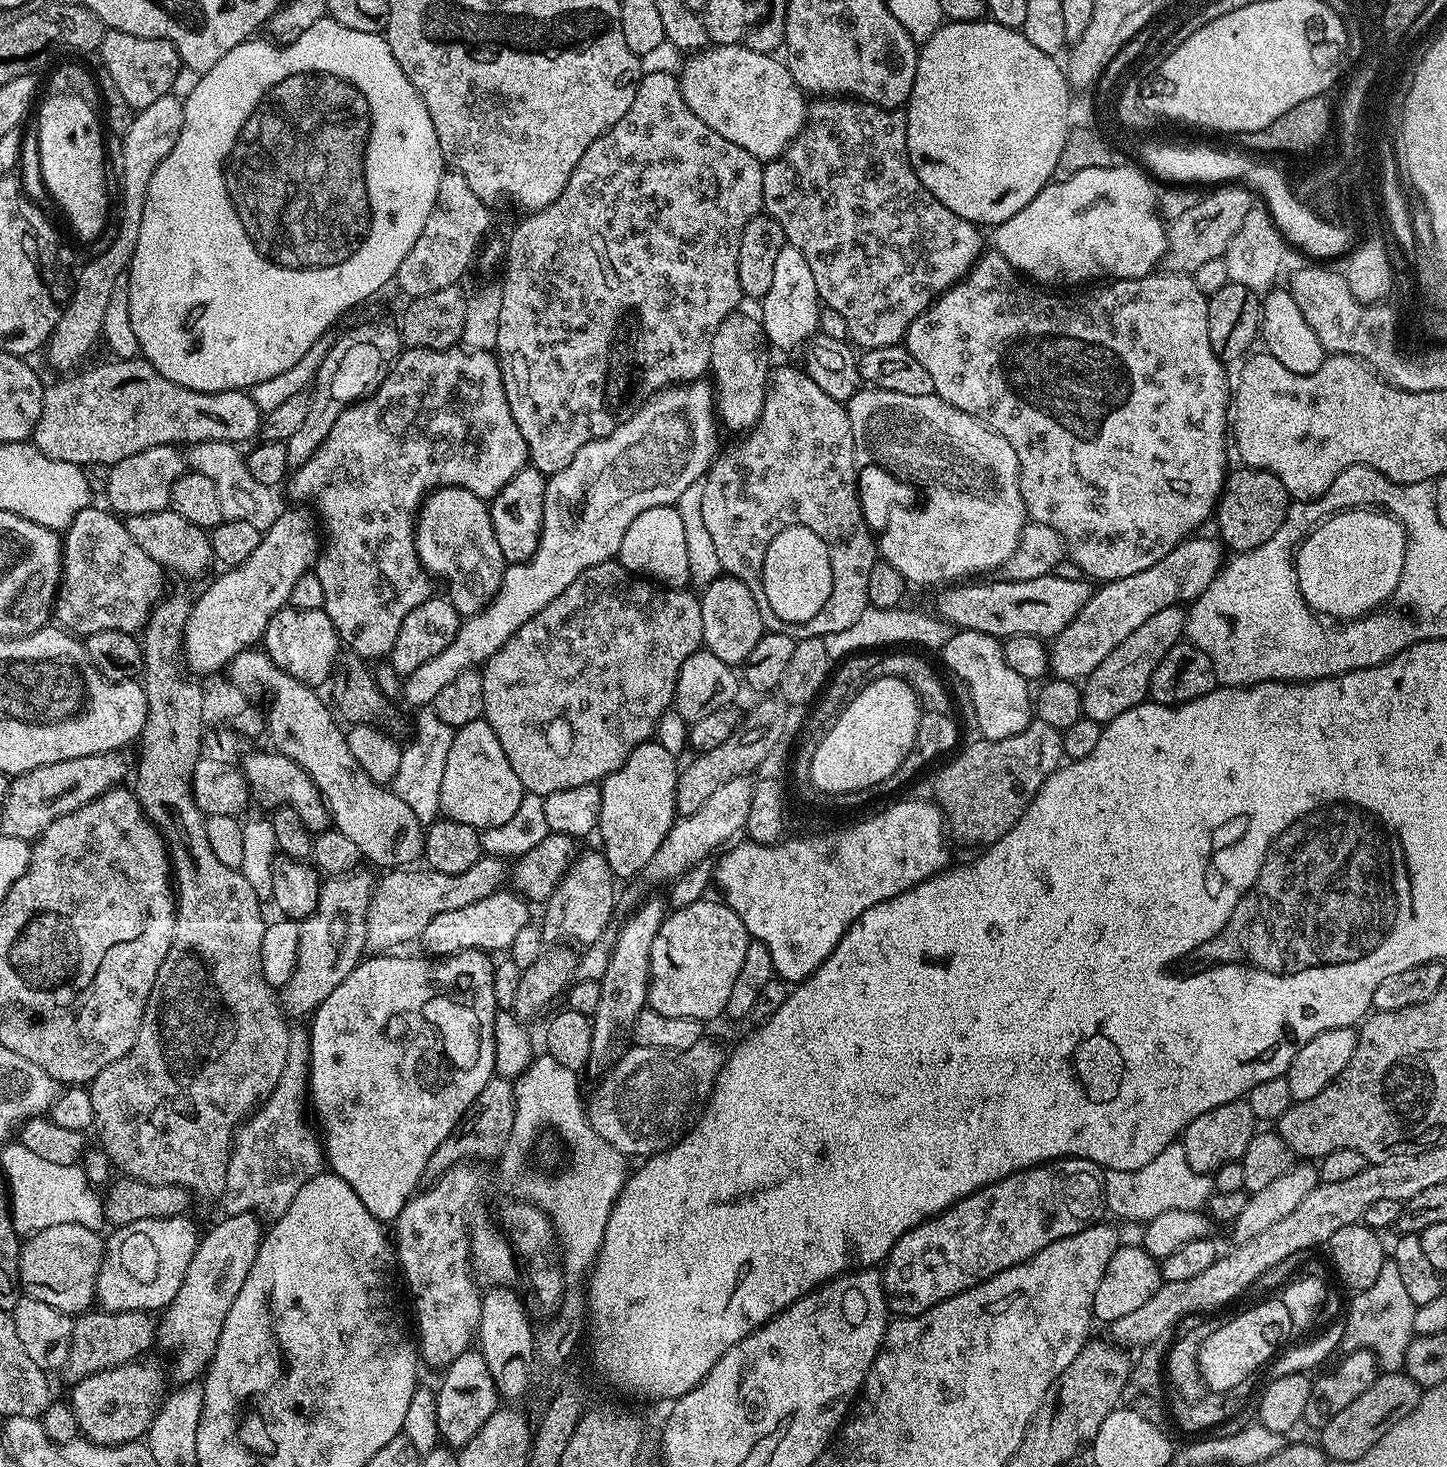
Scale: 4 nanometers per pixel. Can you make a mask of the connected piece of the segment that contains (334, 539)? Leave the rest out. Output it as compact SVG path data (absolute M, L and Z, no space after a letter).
M457 346L454 348L443 348L442 350L430 350L429 348L409 348L405 347L399 358L396 360L395 364L388 372L388 376L377 386L376 391L371 393L367 398L363 400L355 401L348 405L344 409L342 414L338 414L338 418L334 422L334 426L330 426L330 434L326 434L326 440L322 442L313 454L306 460L302 462L300 468L295 469L290 476L290 484L292 480L292 496L293 501L296 502L308 502L304 500L312 500L315 513L319 514L324 518L324 524L322 520L322 528L328 531L328 545L323 545L322 551L317 555L316 562L314 565L314 571L318 582L322 582L322 591L324 594L324 607L323 611L330 618L330 622L334 626L337 636L340 637L341 645L345 649L357 652L365 662L380 662L385 658L391 657L392 647L394 642L398 638L398 630L402 626L402 622L406 618L406 614L410 614L410 610L414 610L414 606L422 606L422 602L433 599L434 592L432 592L432 583L434 583L433 577L427 572L423 564L420 563L420 559L416 556L416 518L420 510L420 505L424 502L424 497L428 495L429 492L435 492L437 488L465 488L470 490L476 496L480 496L484 501L491 501L492 497L498 494L498 490L502 490L502 486L506 486L506 482L510 482L510 478L514 478L514 474L518 474L518 470L522 470L529 463L528 459L528 447L526 442L522 438L522 434L518 430L518 426L514 422L514 418L510 414L510 406L506 402L506 390L504 389L504 383L502 382L502 374L500 373L500 361L496 359L492 352L473 352L463 346Z

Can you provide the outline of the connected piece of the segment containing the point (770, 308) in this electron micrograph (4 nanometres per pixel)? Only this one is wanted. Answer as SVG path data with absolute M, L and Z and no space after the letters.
M786 242L782 250L778 250L778 258L774 261L774 278L761 304L764 305L758 311L758 319L764 325L767 343L773 349L781 348L784 352L791 348L799 349L817 335L822 301L814 286L814 273L794 245Z

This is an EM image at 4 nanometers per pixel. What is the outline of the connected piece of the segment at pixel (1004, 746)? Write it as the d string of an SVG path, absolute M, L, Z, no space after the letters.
M1033 719L1022 734L1001 740L976 738L969 748L962 748L941 770L934 800L944 813L951 835L953 832L958 839L979 846L998 842L1002 834L1016 825L1046 778L1050 778L1065 759L1061 729L1037 719Z

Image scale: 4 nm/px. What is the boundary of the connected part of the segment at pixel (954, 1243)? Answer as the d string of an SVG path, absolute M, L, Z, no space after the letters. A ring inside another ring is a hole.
M1069 1156L1062 1160L1049 1160L1047 1164L1037 1164L1035 1168L1026 1168L1022 1172L1015 1172L1006 1178L1002 1178L993 1184L987 1184L985 1188L980 1188L977 1192L970 1194L959 1200L957 1204L951 1204L944 1211L931 1216L928 1220L922 1221L918 1226L911 1228L890 1250L888 1259L882 1265L882 1279L884 1281L884 1295L888 1298L889 1313L901 1316L917 1316L920 1312L930 1310L938 1302L942 1302L951 1296L957 1296L959 1292L964 1292L968 1288L973 1288L976 1284L981 1284L983 1280L988 1280L994 1274L1006 1270L1015 1264L1021 1264L1029 1260L1038 1250L1050 1246L1050 1242L1058 1242L1070 1234L1078 1234L1089 1224L1097 1219L1096 1216L1105 1207L1104 1183L1101 1169L1094 1162L1080 1160L1077 1156Z

